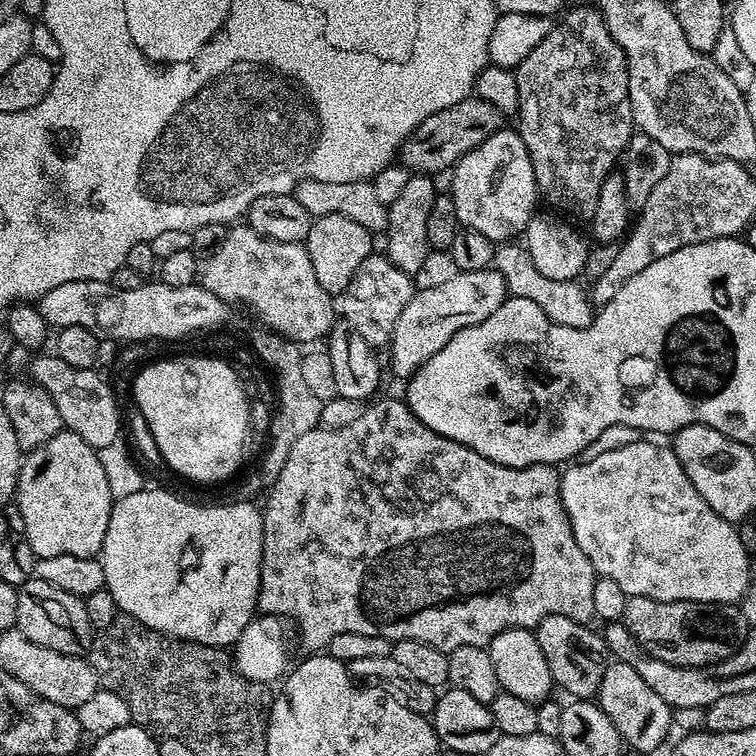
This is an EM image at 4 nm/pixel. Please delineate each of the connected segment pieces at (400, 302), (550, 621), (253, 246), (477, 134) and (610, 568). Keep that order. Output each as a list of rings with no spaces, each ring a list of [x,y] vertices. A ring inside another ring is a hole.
[[[373,252],[366,258],[366,262],[362,262],[362,266],[358,266],[354,278],[350,278],[350,286],[340,292],[339,319],[358,334],[362,334],[362,338],[366,338],[366,342],[370,342],[373,347],[382,348],[382,345],[389,345],[398,317],[416,291],[412,280],[413,277],[394,266],[387,255]]]
[[[547,616],[536,625],[536,641],[546,654],[546,666],[550,666],[552,683],[557,689],[569,692],[569,697],[578,700],[592,700],[602,686],[602,674],[606,674],[610,653],[603,635],[588,624],[574,622],[569,616]]]
[[[232,226],[227,229],[228,233],[224,236],[224,241],[217,246],[212,252],[212,257],[208,261],[204,260],[202,264],[202,286],[206,290],[210,290],[218,298],[222,298],[225,304],[235,306],[235,304],[245,304],[254,315],[257,316],[261,325],[267,326],[274,332],[279,332],[281,336],[286,336],[290,340],[297,342],[305,342],[304,340],[320,340],[323,341],[331,332],[334,323],[334,300],[328,295],[326,290],[322,290],[322,286],[318,286],[318,278],[314,278],[314,266],[310,262],[310,254],[307,247],[303,243],[291,244],[290,242],[274,241],[269,237],[264,237],[260,233],[256,233],[249,226]]]
[[[477,94],[467,96],[454,106],[446,106],[446,110],[438,110],[438,114],[430,114],[426,122],[422,122],[404,140],[398,153],[398,160],[412,174],[447,173],[455,169],[456,164],[470,150],[482,146],[486,138],[505,127],[505,117],[490,102]]]
[[[636,440],[633,444],[622,445],[621,448],[608,448],[605,452],[598,453],[593,460],[586,461],[585,464],[576,462],[565,467],[560,478],[560,500],[564,503],[568,521],[574,530],[574,538],[578,542],[578,546],[582,546],[582,554],[586,554],[586,558],[590,558],[590,562],[596,567],[597,573],[606,578],[614,578],[614,582],[618,582],[618,586],[622,586],[622,590],[628,597],[645,596],[655,600],[693,600],[699,604],[736,604],[744,595],[746,584],[745,581],[736,580],[740,576],[740,568],[736,564],[731,564],[728,559],[731,558],[732,552],[739,553],[741,551],[740,533],[729,521],[724,520],[718,514],[708,512],[706,516],[705,502],[698,494],[698,490],[694,490],[690,478],[686,478],[682,465],[677,464],[675,456],[671,454],[665,456],[648,456],[647,442]],[[703,516],[708,519],[708,524],[700,524],[700,519]]]

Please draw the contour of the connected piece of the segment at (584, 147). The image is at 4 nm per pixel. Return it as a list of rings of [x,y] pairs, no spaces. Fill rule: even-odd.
[[[589,6],[570,8],[559,17],[560,24],[559,20],[553,23],[550,34],[546,34],[546,38],[542,38],[542,42],[538,42],[514,70],[519,100],[518,131],[530,154],[536,191],[543,203],[545,200],[549,204],[547,207],[557,213],[565,212],[588,222],[594,214],[594,206],[598,206],[598,190],[602,190],[602,182],[606,182],[608,175],[621,163],[634,134],[634,121],[624,51],[611,37],[599,9]]]

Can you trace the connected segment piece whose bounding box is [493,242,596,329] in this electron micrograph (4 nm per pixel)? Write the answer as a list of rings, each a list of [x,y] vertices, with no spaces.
[[[516,242],[499,245],[493,260],[493,267],[503,276],[509,293],[516,297],[528,298],[542,308],[542,312],[555,324],[584,329],[596,318],[596,310],[589,293],[576,280],[551,280],[538,272],[527,249]]]

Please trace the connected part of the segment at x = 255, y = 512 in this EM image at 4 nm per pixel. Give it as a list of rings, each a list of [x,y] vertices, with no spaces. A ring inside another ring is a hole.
[[[147,490],[115,501],[106,526],[99,560],[106,570],[104,587],[114,596],[119,611],[167,636],[227,649],[257,615],[264,517],[255,503],[191,504],[172,492]]]

